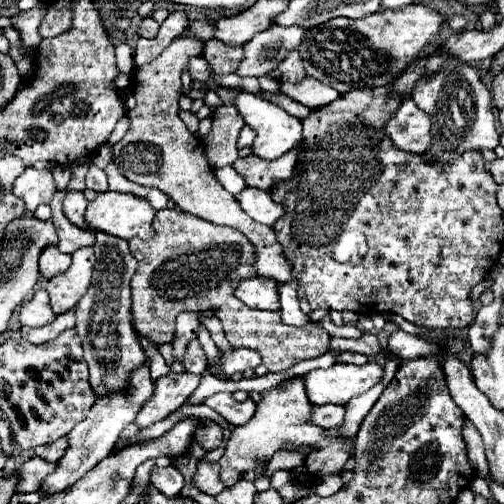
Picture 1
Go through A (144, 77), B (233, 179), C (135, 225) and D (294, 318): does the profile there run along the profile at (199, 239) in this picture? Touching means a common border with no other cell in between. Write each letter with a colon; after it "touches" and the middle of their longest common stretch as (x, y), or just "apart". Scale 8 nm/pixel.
A: touches (224, 226)
B: apart
C: touches (152, 229)
D: touches (284, 322)

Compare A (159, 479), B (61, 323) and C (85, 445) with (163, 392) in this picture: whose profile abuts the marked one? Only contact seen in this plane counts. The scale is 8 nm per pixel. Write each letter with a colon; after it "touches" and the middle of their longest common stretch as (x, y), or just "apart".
A: apart
B: apart
C: touches (146, 401)

